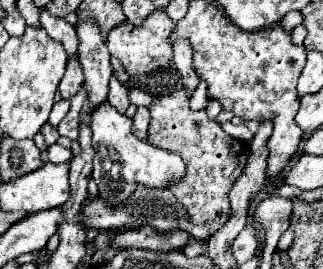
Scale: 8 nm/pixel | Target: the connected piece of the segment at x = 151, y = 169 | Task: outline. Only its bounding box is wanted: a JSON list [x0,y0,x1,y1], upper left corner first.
[90,101,184,205]

